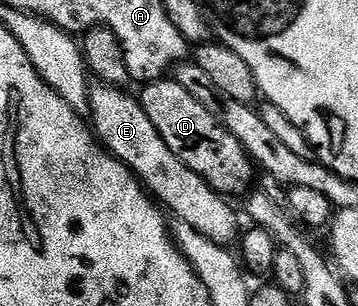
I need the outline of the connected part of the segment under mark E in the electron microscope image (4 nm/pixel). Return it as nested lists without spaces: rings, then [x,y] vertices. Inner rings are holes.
[[[100,82],[94,83],[90,87],[87,116],[91,121],[92,131],[95,133],[102,149],[128,166],[137,175],[137,179],[145,185],[146,189],[170,213],[173,211],[175,215],[179,216],[182,223],[191,226],[211,242],[222,246],[236,245],[243,232],[243,227],[241,228],[242,217],[239,212],[239,217],[237,217],[236,210],[229,205],[232,203],[222,193],[215,191],[202,176],[195,174],[195,170],[191,170],[191,166],[187,166],[179,158],[175,158],[175,154],[171,154],[171,146],[167,146],[167,142],[163,142],[159,130],[155,130],[155,122],[151,122],[151,118],[147,118],[147,110],[143,110],[140,99],[136,95],[128,96],[125,91],[124,87]]]

